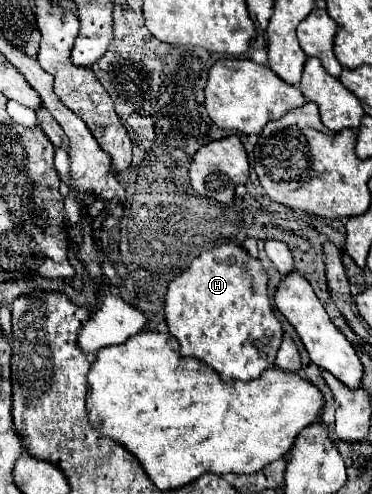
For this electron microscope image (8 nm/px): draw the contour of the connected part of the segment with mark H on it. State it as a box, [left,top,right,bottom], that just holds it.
[165,241,283,381]

